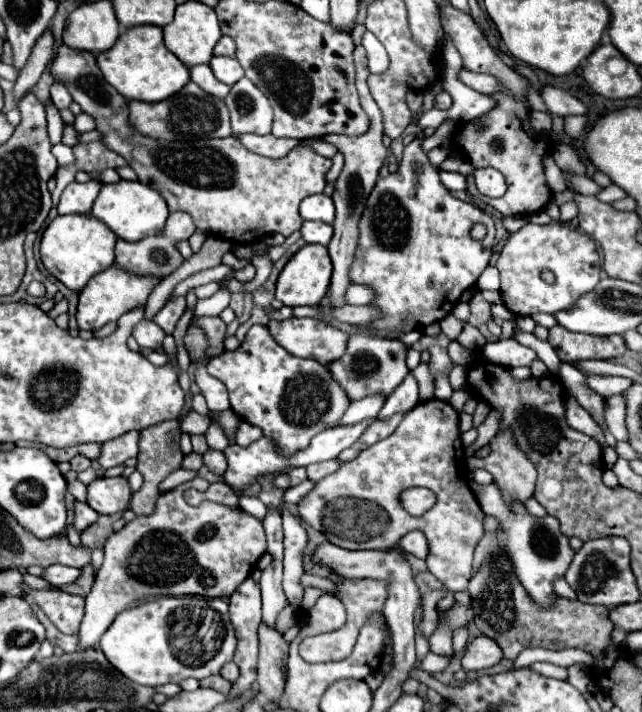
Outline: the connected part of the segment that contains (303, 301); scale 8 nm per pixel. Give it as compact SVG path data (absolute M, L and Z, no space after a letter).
M306 244L288 260L284 270L280 272L278 284L276 284L276 298L290 308L294 308L294 306L318 306L328 292L330 276L332 276L332 262L330 262L326 246Z

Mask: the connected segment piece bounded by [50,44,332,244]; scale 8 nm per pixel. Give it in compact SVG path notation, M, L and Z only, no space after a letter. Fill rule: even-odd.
M62 44L50 72L54 80L70 90L72 100L96 120L102 144L126 158L128 166L138 174L138 180L164 196L170 212L188 212L196 228L226 236L234 244L256 244L258 238L262 240L274 232L290 236L304 222L298 212L300 202L306 196L320 194L326 186L324 174L332 162L308 146L298 146L288 156L270 160L242 148L242 142L234 136L198 144L180 140L162 142L142 136L128 120L128 100L106 84L96 56L90 52L72 50Z

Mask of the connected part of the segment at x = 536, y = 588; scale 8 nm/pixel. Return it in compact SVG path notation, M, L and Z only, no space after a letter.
M470 482L472 492L478 496L478 502L484 510L484 514L492 514L502 522L502 530L496 534L484 534L480 540L476 552L474 552L474 570L480 568L488 558L498 556L500 552L506 552L514 564L514 570L522 582L522 586L528 590L528 594L534 598L534 602L542 606L550 606L556 598L552 590L552 582L558 576L564 576L572 558L574 550L568 546L568 538L558 530L558 520L554 516L546 518L534 518L528 514L522 504L512 504L512 508L504 502L502 492L496 484L480 486L476 482Z

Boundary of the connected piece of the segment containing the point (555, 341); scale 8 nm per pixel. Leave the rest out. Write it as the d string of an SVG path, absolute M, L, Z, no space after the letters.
M554 326L548 330L548 342L556 350L562 362L578 362L578 360L614 360L624 354L626 344L622 336L592 336L570 332L562 326Z

